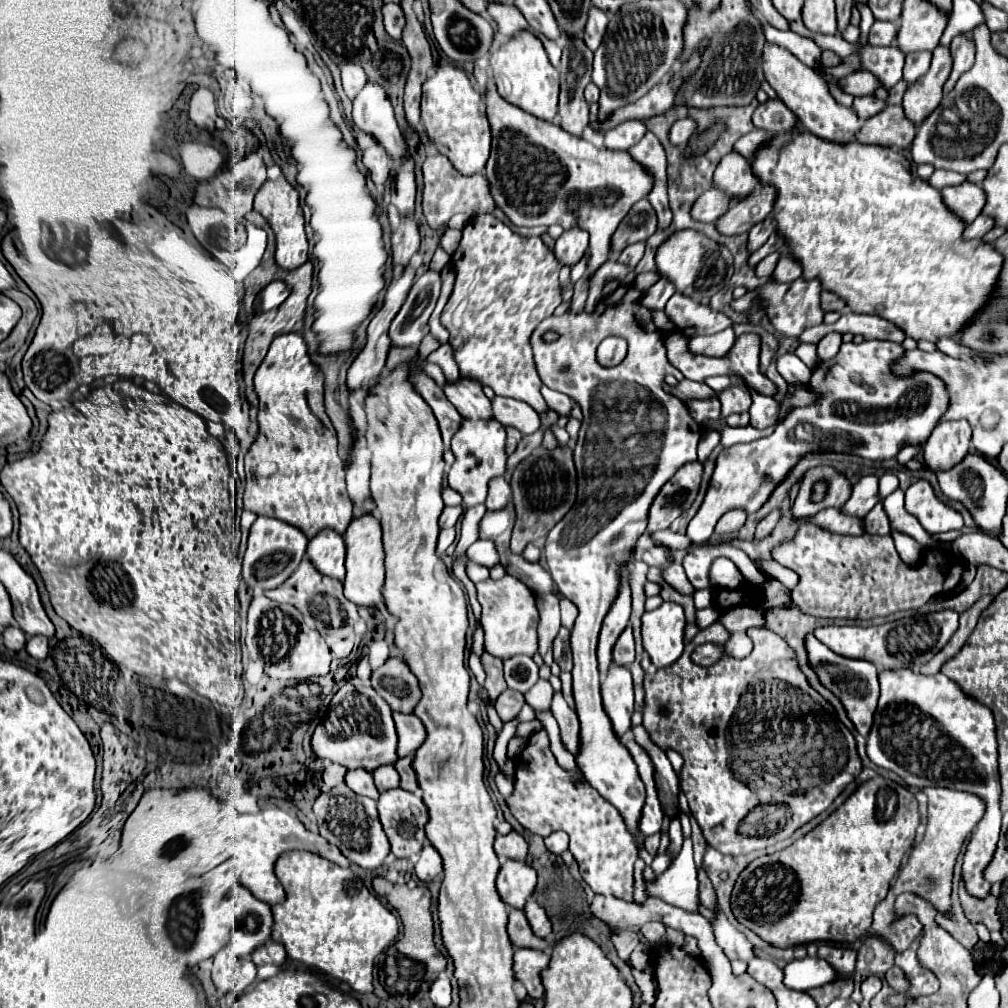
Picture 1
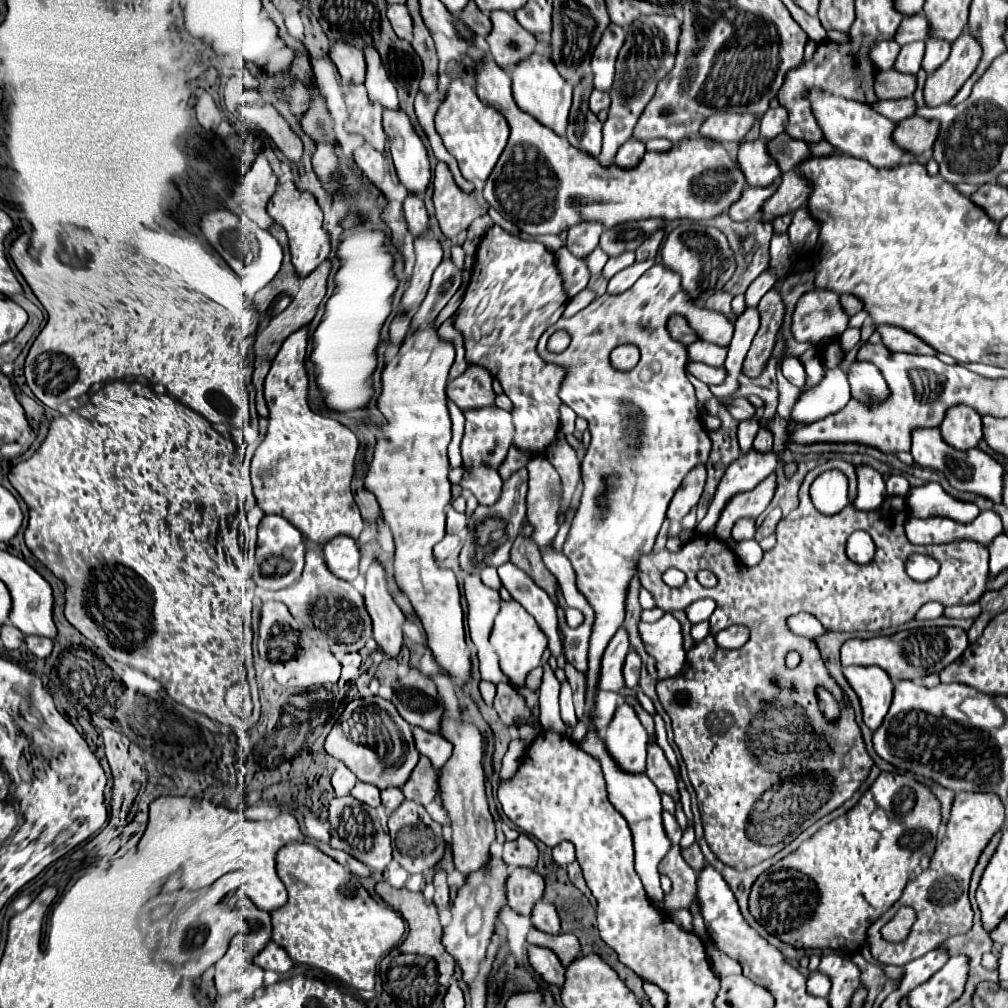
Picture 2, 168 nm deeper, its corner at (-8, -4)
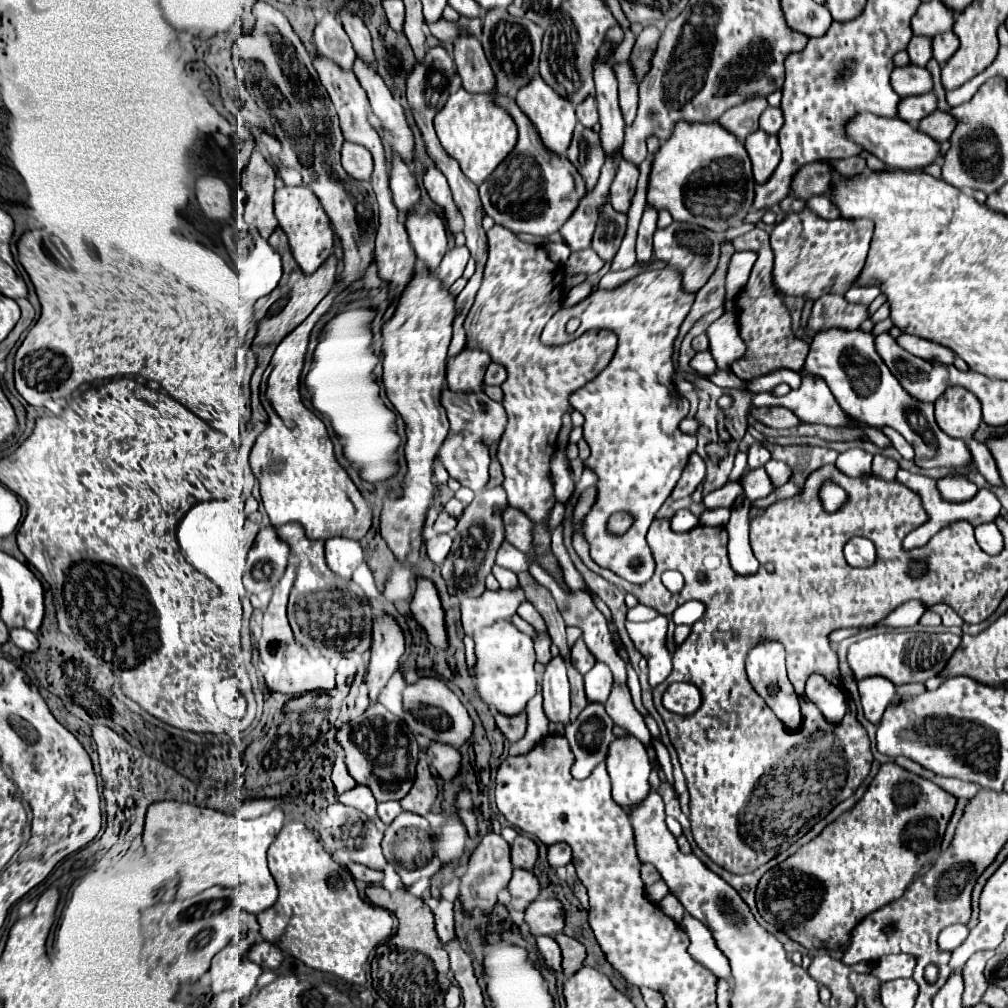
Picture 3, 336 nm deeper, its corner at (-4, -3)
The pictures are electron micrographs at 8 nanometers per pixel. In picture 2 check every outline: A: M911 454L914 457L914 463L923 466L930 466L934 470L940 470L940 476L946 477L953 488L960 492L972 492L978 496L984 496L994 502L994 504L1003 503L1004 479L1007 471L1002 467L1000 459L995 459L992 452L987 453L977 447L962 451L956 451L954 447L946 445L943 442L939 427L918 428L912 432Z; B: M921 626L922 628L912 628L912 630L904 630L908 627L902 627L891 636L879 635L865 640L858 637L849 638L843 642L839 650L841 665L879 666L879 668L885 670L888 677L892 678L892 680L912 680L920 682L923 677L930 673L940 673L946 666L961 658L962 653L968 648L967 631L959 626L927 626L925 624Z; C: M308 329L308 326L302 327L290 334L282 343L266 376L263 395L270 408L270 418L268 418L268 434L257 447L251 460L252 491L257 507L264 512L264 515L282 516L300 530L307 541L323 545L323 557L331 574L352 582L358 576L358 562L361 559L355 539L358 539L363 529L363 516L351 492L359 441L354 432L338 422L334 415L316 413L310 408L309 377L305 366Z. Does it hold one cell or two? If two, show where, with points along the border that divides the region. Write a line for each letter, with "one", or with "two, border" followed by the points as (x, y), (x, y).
A: one
B: one
C: two, border (354, 539), (345, 534), (338, 534), (334, 535), (323, 545)

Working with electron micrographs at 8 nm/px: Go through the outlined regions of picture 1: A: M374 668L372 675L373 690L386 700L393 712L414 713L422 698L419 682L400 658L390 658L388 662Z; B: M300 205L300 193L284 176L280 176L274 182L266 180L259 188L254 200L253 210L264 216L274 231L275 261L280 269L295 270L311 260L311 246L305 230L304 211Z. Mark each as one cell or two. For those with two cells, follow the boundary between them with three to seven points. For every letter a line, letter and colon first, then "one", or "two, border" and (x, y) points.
A: one
B: one

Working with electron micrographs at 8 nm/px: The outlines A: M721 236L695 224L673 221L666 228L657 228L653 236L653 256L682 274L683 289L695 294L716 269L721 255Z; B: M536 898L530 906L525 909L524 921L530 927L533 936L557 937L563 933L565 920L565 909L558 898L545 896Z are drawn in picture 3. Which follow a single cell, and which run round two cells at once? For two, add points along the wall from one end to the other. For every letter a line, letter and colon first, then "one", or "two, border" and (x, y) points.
A: one
B: one

